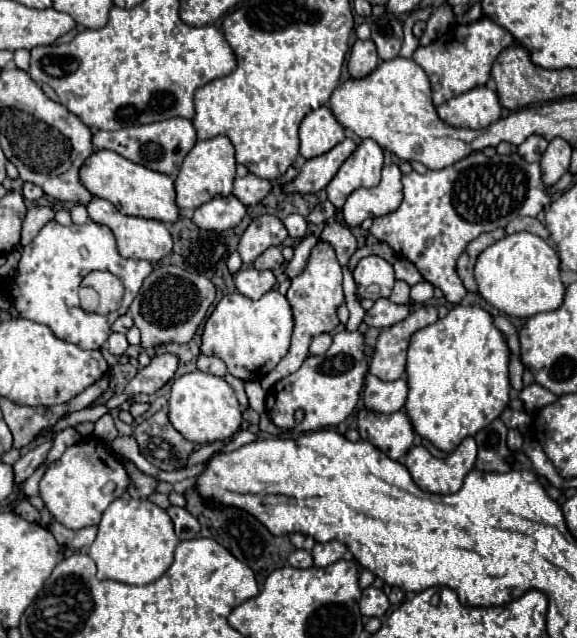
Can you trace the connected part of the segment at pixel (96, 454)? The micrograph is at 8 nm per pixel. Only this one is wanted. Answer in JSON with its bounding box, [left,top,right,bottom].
[40,438,128,530]

